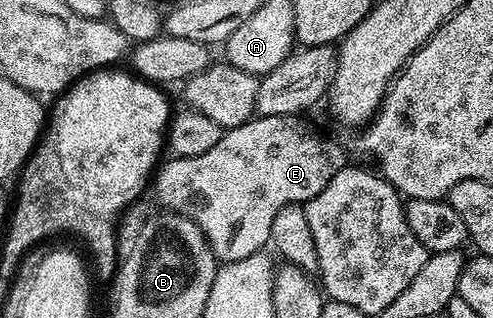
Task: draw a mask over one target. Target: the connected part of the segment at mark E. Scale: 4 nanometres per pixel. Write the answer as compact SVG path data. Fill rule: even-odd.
M257 116L252 120L248 120L246 124L228 129L228 131L221 135L219 142L215 142L215 146L211 146L211 150L207 150L207 154L199 154L195 158L183 158L182 156L169 158L166 164L164 161L155 172L157 200L162 204L160 207L170 212L187 216L195 221L201 227L201 233L207 238L207 242L211 246L213 253L217 255L218 261L227 264L239 262L239 258L247 258L251 254L262 251L270 243L271 222L275 222L275 214L279 214L279 210L288 204L305 205L311 198L315 198L315 194L319 194L319 190L323 190L323 186L327 186L327 182L331 182L331 178L335 178L338 170L346 167L347 164L344 150L335 141L328 140L325 136L320 136L315 129L308 128L301 120L304 119L297 116Z

